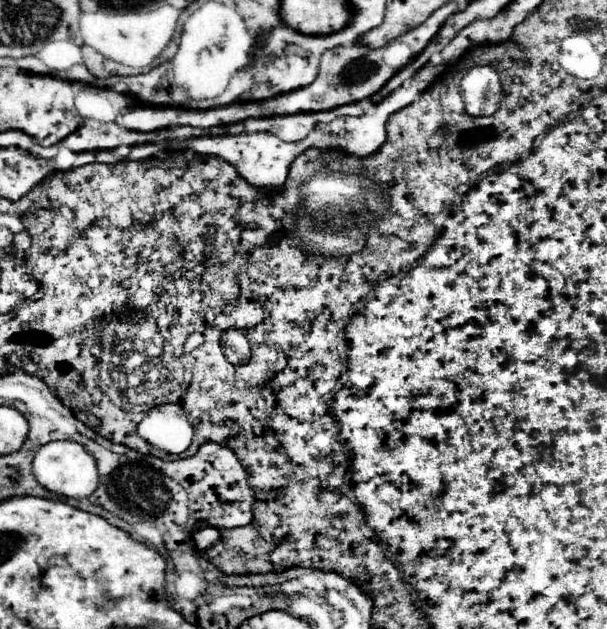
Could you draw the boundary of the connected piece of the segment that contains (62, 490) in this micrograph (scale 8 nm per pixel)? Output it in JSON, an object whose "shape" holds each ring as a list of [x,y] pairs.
{"shape":[[[53,440],[39,448],[33,458],[33,476],[49,490],[69,498],[89,498],[99,486],[99,472],[95,458],[83,444],[73,440]]]}

